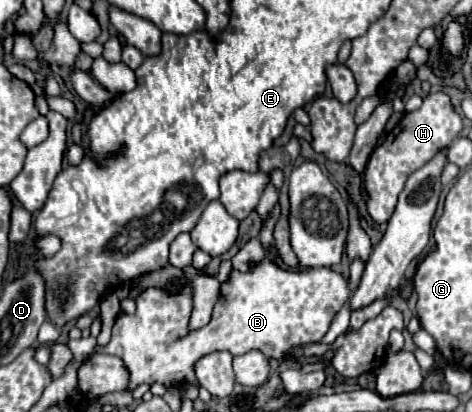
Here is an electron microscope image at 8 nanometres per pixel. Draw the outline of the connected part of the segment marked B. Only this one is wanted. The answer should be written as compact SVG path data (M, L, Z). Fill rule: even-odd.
M264 260L248 274L234 270L232 278L220 286L220 300L216 302L210 324L192 332L188 332L192 288L186 286L180 294L148 288L136 298L134 316L120 314L116 318L110 344L104 348L98 346L98 352L114 354L126 362L130 370L130 388L142 382L196 384L194 362L214 350L228 350L234 354L260 350L268 358L282 358L296 344L318 342L348 296L348 280L340 272L330 268L282 270L270 260Z

